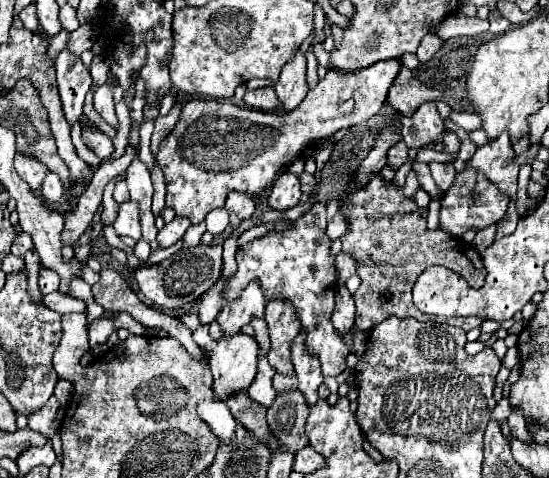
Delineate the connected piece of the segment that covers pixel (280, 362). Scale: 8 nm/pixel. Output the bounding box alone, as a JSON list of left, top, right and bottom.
[264,299,300,375]

